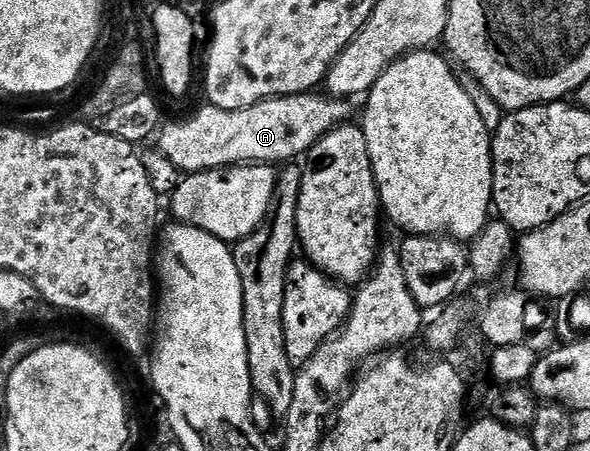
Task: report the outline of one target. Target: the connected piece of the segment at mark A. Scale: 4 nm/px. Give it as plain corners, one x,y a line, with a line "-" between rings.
325,93
281,95
278,99
259,101
247,109
204,106
182,123
166,122
156,136
156,150
181,173
213,171
216,167
240,167
250,163
285,165
308,156
310,149
324,135
350,122
350,104

